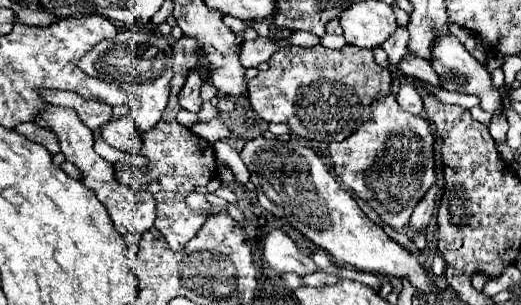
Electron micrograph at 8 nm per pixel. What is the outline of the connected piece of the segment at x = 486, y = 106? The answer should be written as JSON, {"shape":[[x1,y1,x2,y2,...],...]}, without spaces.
{"shape":[[448,35,448,37,438,37,436,41,436,47,432,51,432,67,434,71,442,77,442,85,444,89,448,91,462,91,462,93,470,93,470,95,476,95,480,99,480,107,484,111,488,111,490,115,504,115,504,93,500,93,498,87,492,85,492,77,490,73,486,71,486,67,476,61,460,43,454,35]]}

